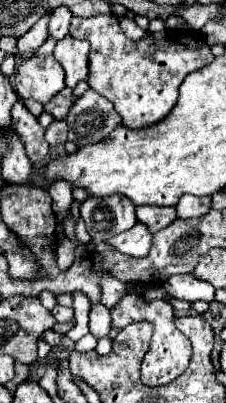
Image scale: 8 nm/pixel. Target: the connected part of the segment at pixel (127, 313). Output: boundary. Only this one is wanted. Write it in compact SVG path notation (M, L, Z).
M125 295L121 299L121 303L111 309L111 317L113 317L113 327L115 329L125 329L129 323L137 323L137 321L149 321L155 327L155 333L151 339L150 347L146 353L141 365L141 381L149 387L159 387L165 383L171 383L173 379L177 379L187 367L189 367L189 359L191 359L191 341L175 329L175 309L171 307L169 301L165 299L157 299L151 303L145 303L139 295Z

